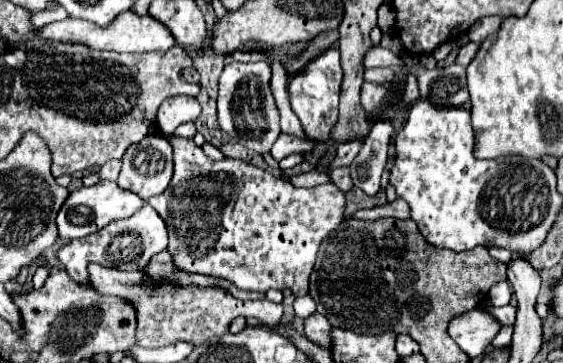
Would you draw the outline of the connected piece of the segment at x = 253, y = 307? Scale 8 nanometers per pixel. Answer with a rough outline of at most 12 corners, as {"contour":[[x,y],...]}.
{"contour":[[88,265],[90,285],[138,309],[138,345],[200,345],[238,317],[278,325],[282,303],[224,289],[148,287]]}

